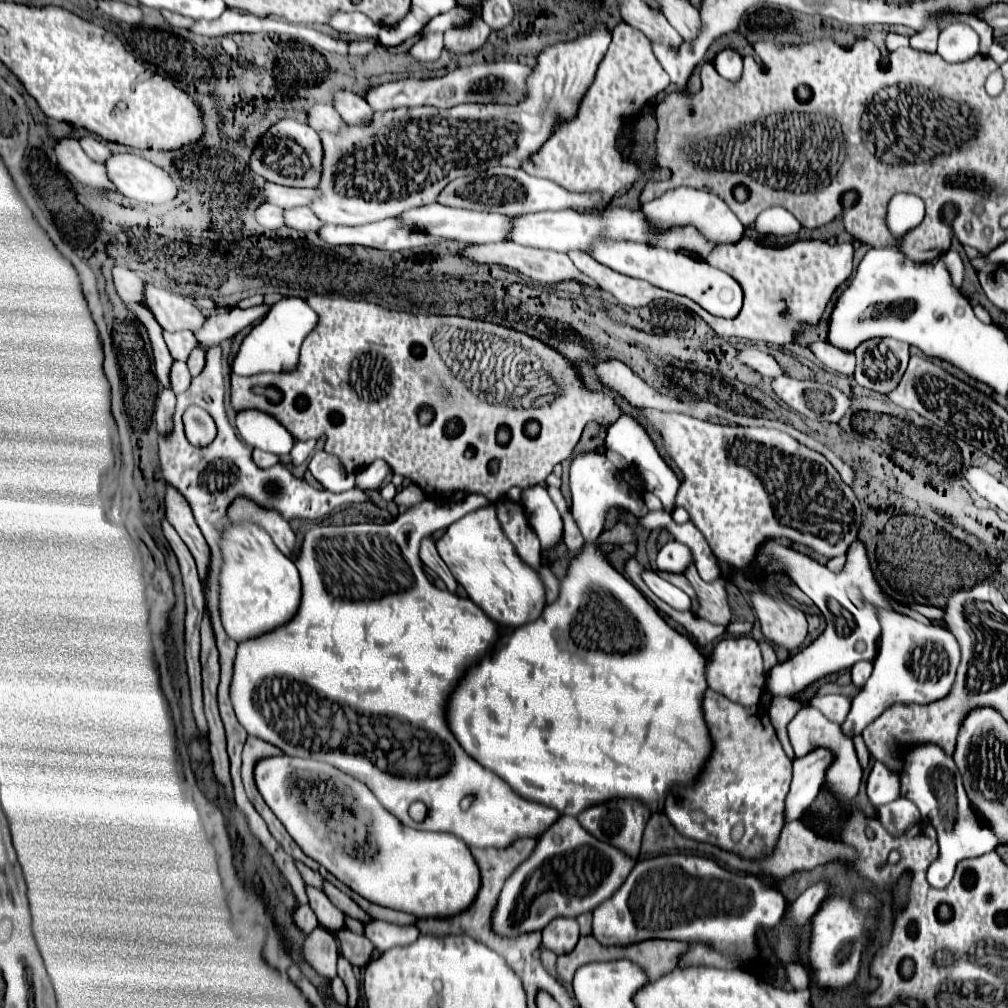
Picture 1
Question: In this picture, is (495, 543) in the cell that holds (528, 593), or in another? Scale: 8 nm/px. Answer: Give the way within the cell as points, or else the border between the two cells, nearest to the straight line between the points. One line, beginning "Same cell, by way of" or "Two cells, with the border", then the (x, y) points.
Same cell, by way of (505, 582)

